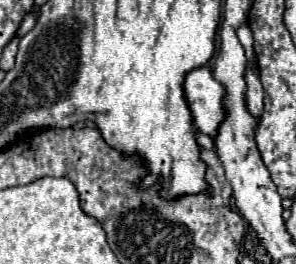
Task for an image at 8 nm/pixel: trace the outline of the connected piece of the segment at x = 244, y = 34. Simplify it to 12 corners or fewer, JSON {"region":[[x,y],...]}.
{"region":[[247,24],[237,30],[239,42],[245,48],[249,64],[255,68],[253,34]]}

